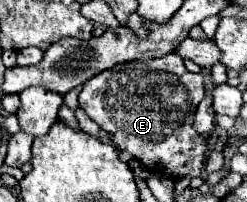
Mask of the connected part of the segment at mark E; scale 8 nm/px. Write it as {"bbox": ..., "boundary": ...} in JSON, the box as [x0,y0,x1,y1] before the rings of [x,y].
{"bbox":[79,54,207,178],"boundary":[[[167,54],[163,58],[153,58],[153,60],[125,62],[123,66],[115,66],[103,74],[97,74],[95,78],[83,84],[83,90],[79,94],[79,106],[93,122],[99,124],[99,128],[107,130],[113,136],[113,140],[121,150],[141,160],[147,170],[161,170],[171,178],[183,178],[183,176],[195,178],[203,176],[203,160],[207,150],[203,144],[205,136],[199,136],[193,130],[193,116],[203,96],[205,96],[203,74],[189,72],[183,66],[179,54]]]}

